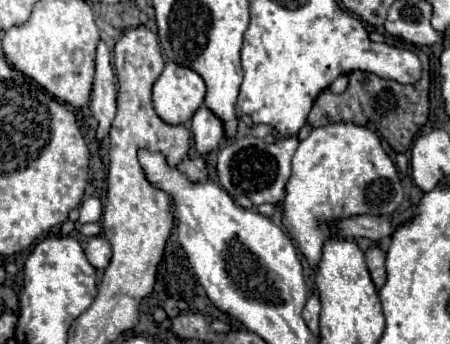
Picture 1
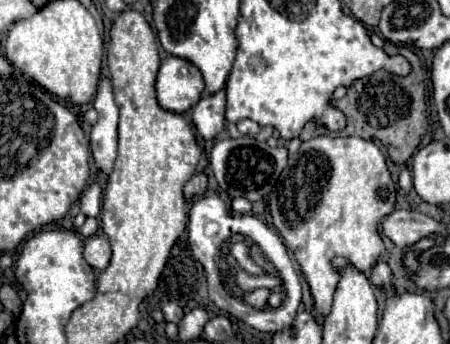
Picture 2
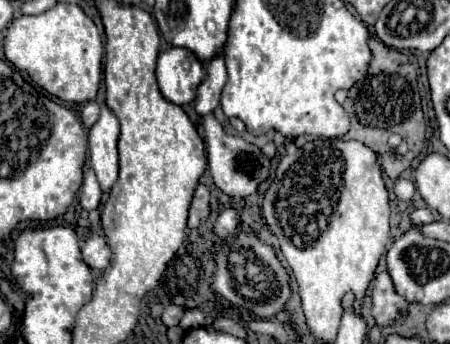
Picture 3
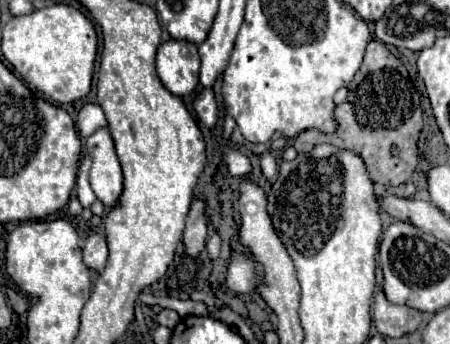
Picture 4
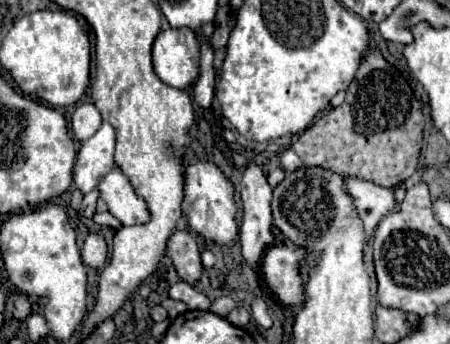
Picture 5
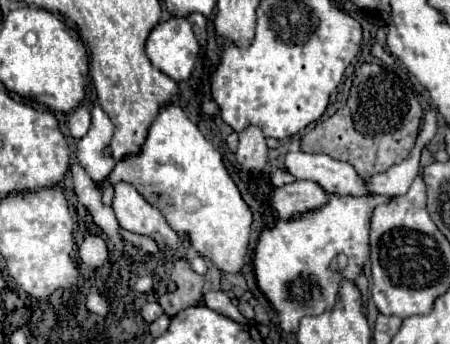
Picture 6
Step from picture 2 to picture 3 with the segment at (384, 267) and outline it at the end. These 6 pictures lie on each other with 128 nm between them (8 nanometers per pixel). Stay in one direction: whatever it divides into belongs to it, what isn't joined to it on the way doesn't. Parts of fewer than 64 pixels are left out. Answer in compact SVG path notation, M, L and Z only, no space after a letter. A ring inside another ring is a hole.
M384 270L380 274L376 274L374 278L374 288L372 288L372 314L376 324L380 326L388 326L392 324L400 310L404 310L408 306L408 302L394 290L392 278L390 274Z

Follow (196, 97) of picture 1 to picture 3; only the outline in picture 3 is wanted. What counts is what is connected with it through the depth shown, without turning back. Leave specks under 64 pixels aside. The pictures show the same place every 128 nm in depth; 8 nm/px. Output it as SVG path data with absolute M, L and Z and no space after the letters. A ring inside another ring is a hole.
M168 48L158 56L156 66L158 88L172 104L188 104L196 98L196 90L204 80L202 62L184 48Z

